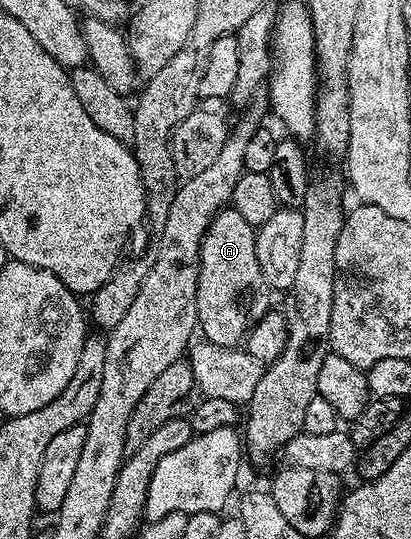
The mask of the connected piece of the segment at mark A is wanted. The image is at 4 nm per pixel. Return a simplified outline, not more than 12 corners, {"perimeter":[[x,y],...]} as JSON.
{"perimeter":[[231,207],[201,245],[199,333],[237,347],[270,312],[254,226]]}

